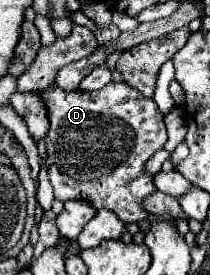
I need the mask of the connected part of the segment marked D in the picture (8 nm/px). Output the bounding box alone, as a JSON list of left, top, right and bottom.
[19,26,167,222]

